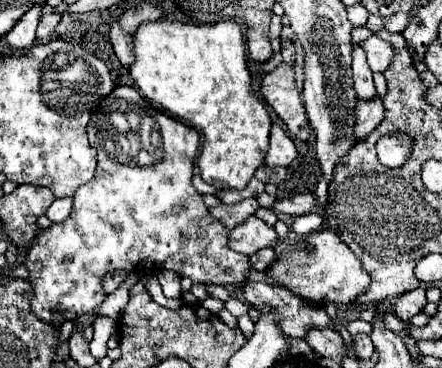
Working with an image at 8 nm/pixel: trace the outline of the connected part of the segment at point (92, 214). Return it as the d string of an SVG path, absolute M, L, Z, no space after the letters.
M122 85L102 99L100 107L92 113L86 135L98 151L98 167L92 181L74 193L70 217L40 231L22 261L30 271L28 281L34 289L34 297L30 299L32 313L48 323L54 307L62 309L66 319L92 313L106 297L102 289L104 273L116 269L130 273L170 269L180 277L190 277L194 283L214 285L246 281L250 269L248 257L228 249L228 229L208 213L202 195L190 183L200 147L200 135L194 127L184 125L164 111L140 109L138 89Z

